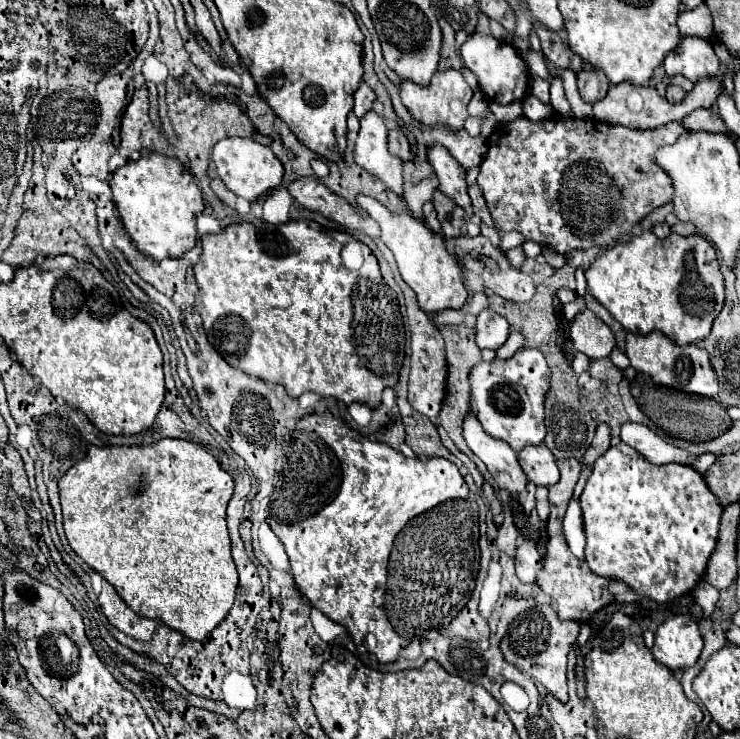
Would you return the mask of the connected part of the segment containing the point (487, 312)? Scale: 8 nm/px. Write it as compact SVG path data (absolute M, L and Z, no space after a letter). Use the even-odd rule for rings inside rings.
M484 309L478 315L476 323L476 343L480 349L500 349L508 339L510 325L508 321L492 309Z

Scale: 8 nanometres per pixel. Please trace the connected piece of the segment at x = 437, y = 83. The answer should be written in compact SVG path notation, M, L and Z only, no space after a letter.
M446 69L446 71L436 71L432 81L428 85L418 85L414 81L404 79L400 85L400 99L404 107L412 113L412 117L424 125L434 125L434 123L446 123L452 129L462 129L464 121L468 117L466 105L472 99L472 89L464 81L462 73L456 69Z

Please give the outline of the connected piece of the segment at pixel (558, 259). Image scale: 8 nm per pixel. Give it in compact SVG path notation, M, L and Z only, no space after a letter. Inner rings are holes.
M546 247L546 249L542 251L542 255L546 257L546 261L548 261L554 269L560 269L560 267L566 263L566 257L564 257L562 253L556 253L556 251L550 249L550 247Z

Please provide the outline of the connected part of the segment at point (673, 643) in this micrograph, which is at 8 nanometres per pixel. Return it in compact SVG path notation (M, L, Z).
M674 615L658 627L652 653L668 669L688 669L698 661L702 647L698 623L688 615Z

